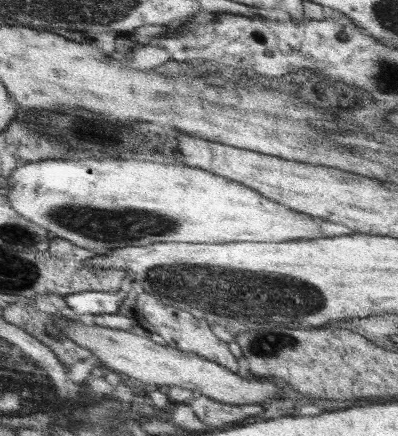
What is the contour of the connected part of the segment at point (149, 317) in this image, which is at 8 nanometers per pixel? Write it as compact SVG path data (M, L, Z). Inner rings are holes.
M145 291L138 294L134 313L132 314L137 325L142 329L146 329L149 333L158 333L160 337L166 340L168 346L208 358L210 361L215 361L218 365L223 365L226 369L237 373L239 369L238 360L234 358L234 355L228 349L228 344L210 330L209 319L196 318L190 314L189 309L164 305Z

